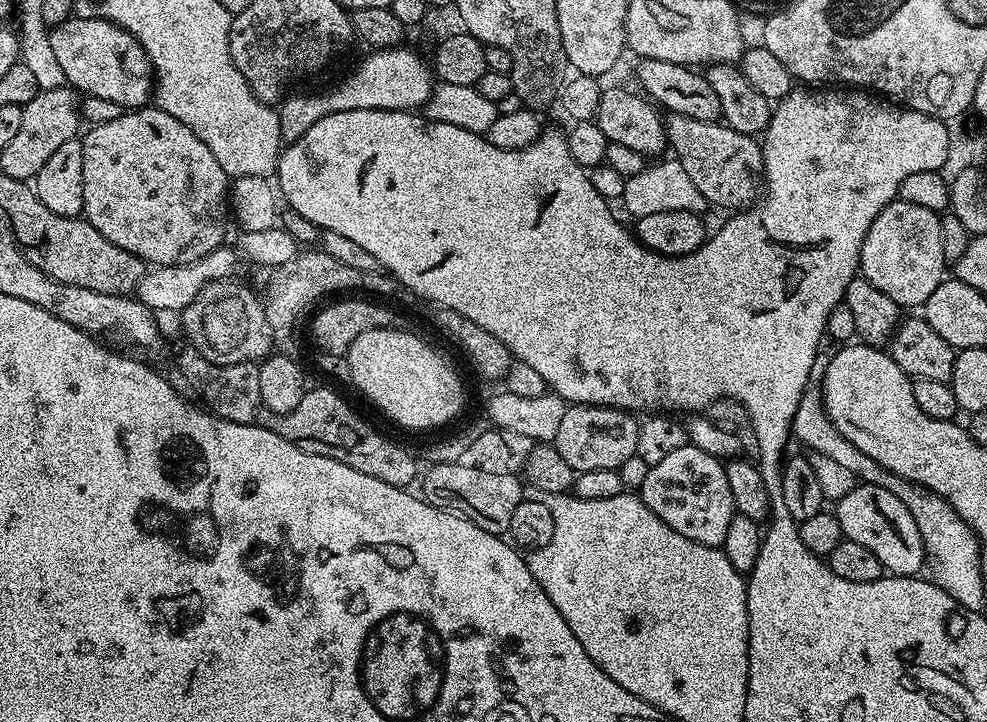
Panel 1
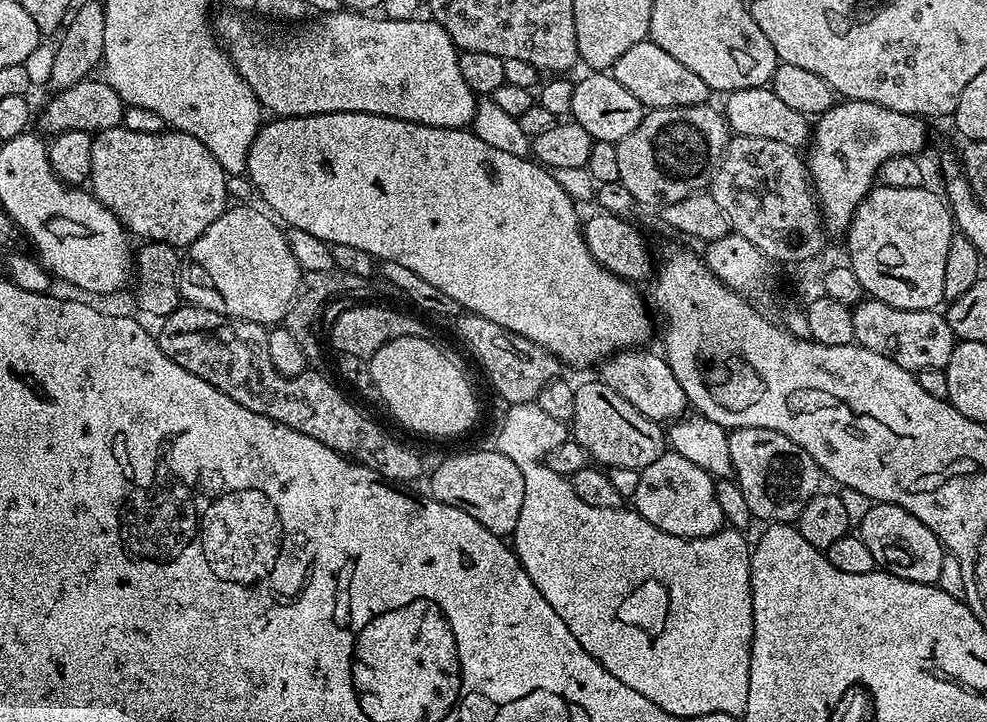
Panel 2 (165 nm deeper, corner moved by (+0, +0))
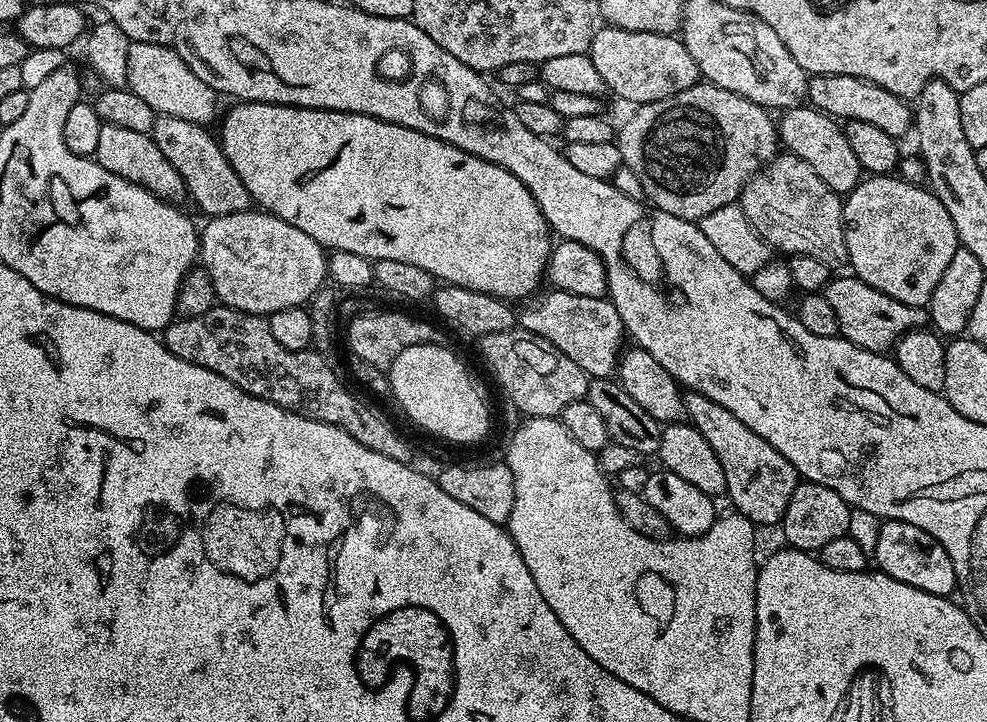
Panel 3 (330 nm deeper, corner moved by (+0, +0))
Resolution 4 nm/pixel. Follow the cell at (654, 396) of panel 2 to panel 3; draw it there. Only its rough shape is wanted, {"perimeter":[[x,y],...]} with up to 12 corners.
{"perimeter":[[559,290],[523,301],[519,327],[609,379],[626,344],[607,298]]}

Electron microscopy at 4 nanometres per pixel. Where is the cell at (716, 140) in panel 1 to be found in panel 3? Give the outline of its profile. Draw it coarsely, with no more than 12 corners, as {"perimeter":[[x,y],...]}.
{"perimeter":[[777,154],[738,205],[770,249],[848,264],[841,197]]}

